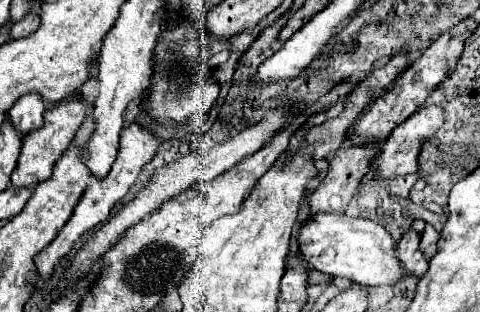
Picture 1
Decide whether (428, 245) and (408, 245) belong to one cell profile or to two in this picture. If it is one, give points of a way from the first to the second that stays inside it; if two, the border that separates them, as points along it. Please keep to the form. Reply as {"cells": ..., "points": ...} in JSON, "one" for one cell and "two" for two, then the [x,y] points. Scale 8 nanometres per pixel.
{"cells":"two","points":[[421,235],[419,248],[420,251],[423,253],[423,256],[425,256],[426,259],[428,259]]}

